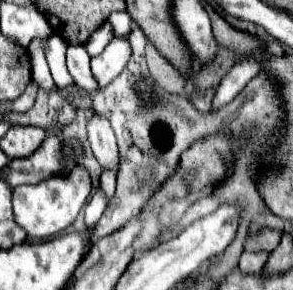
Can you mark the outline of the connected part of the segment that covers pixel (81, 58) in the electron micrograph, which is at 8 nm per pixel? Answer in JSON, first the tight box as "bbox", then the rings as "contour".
{"bbox":[66,46,98,92],"contour":[[[68,46],[66,66],[68,66],[68,72],[72,74],[72,78],[76,80],[76,84],[80,88],[90,90],[90,92],[98,90],[98,84],[94,82],[94,78],[90,74],[90,56],[84,50],[84,46]]]}

